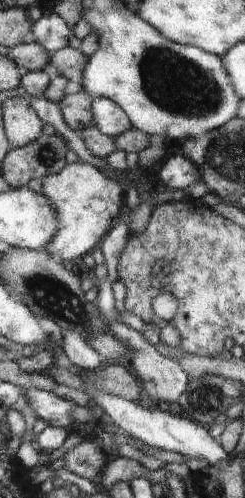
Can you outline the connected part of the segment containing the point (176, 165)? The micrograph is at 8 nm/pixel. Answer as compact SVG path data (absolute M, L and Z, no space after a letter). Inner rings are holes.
M182 155L163 159L159 164L158 177L165 185L166 191L186 190L190 183L198 181L200 177L198 167L190 159L184 161Z

